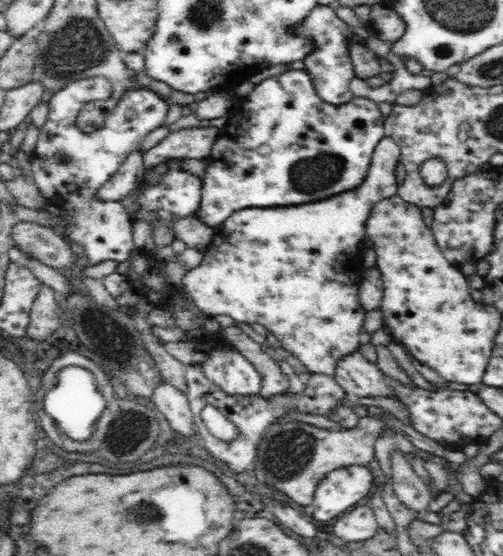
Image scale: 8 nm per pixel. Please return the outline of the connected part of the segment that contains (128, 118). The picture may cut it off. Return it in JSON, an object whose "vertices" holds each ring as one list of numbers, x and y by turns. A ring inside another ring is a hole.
{"vertices":[[104,76,71,81,54,92,48,102,49,112,45,123,39,128,38,143,30,155,30,174,48,204,63,209,62,221,66,223,68,243,78,246,80,253,92,265,102,261,127,261,135,251,133,222,126,207,118,201,96,198,96,191,118,171,120,164,138,150,142,139,159,128,169,104,149,87,126,90,102,127,92,133,82,132,76,126,76,116,85,103,104,100,110,96,111,83]]}

